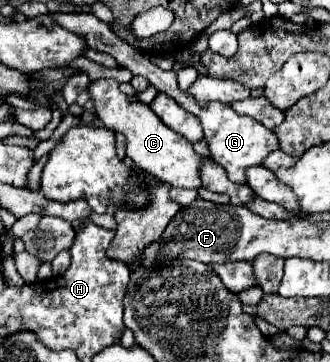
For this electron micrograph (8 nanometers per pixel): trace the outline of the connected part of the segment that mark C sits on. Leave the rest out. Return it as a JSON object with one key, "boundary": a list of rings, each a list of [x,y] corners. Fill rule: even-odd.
{"boundary":[[[99,79],[89,85],[89,93],[95,101],[95,111],[99,115],[99,121],[105,123],[115,133],[123,133],[127,139],[127,157],[141,169],[145,169],[149,175],[157,177],[159,181],[183,187],[183,189],[201,189],[201,157],[193,151],[193,145],[183,137],[171,131],[161,119],[151,111],[149,105],[137,101],[131,103],[127,95],[119,91],[119,83],[115,79]]]}

